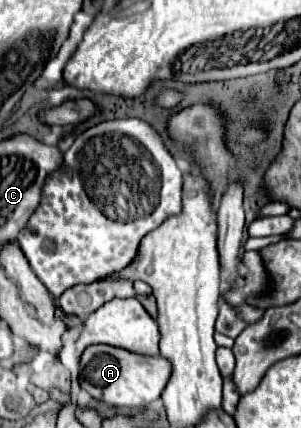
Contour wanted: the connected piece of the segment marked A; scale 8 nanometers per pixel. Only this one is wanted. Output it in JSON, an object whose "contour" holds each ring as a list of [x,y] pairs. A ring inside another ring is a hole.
{"contour":[[[91,345],[81,355],[81,389],[85,389],[93,399],[103,401],[113,407],[131,407],[131,409],[143,409],[151,401],[157,401],[161,397],[161,391],[165,389],[171,373],[169,361],[147,355],[137,355],[119,347],[111,345]]]}

